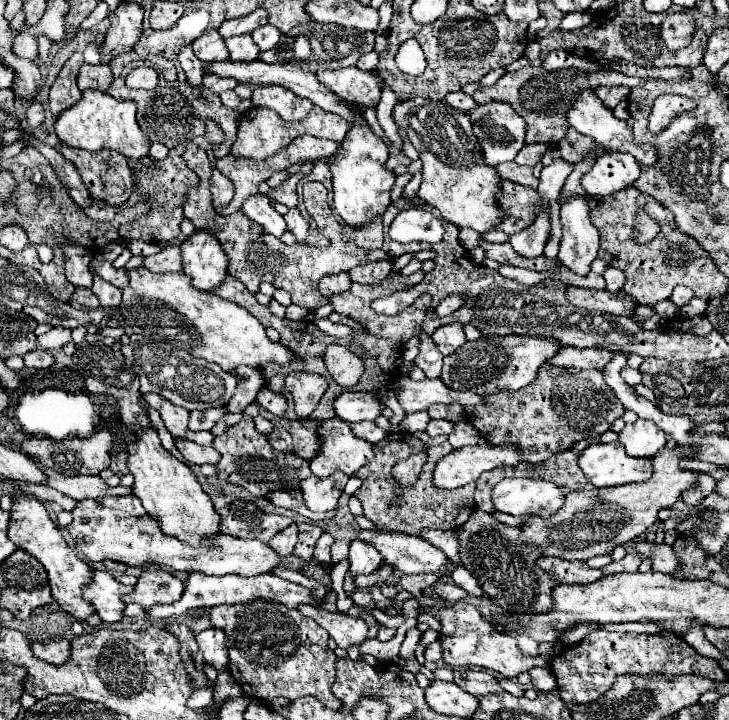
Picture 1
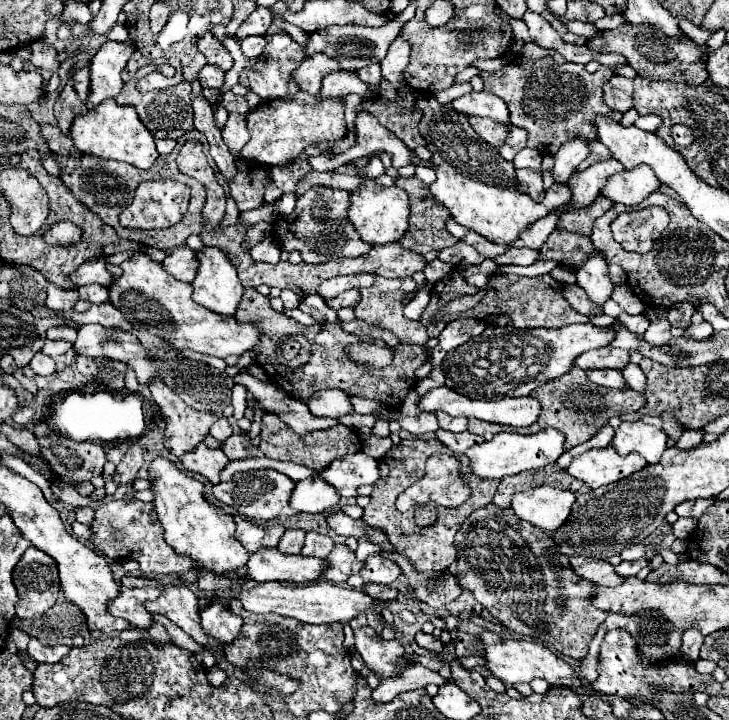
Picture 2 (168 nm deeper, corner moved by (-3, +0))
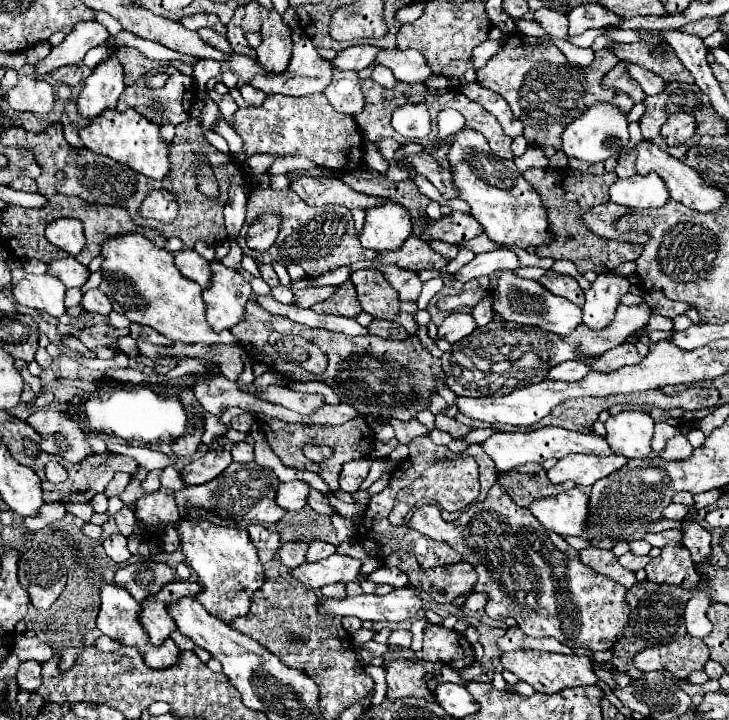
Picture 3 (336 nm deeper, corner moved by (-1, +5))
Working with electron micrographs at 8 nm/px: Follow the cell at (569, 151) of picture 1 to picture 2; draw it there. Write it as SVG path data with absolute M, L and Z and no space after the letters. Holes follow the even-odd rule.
M593 140L591 142L591 156L587 156L587 160L583 160L583 164L579 164L579 170L585 170L591 164L595 164L599 160L607 160L607 158L611 158L611 152L599 140Z

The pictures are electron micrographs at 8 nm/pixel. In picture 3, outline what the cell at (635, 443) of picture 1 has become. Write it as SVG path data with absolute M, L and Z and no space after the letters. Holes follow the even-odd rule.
M621 411L605 421L607 443L617 455L645 459L651 453L653 419L645 411Z

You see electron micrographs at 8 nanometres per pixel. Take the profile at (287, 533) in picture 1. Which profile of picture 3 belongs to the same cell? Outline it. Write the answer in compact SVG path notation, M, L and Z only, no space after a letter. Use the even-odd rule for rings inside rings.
M285 543L279 551L281 563L289 569L295 569L305 563L305 553L307 553L307 543Z

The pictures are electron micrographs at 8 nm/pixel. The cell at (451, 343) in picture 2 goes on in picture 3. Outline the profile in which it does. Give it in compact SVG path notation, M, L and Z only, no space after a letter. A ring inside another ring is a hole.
M451 313L441 325L439 325L439 339L447 339L449 343L457 343L463 337L471 335L475 331L475 319L469 313Z

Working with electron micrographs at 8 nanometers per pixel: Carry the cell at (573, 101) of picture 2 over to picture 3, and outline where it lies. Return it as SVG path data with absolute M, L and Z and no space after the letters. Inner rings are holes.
M511 33L501 51L477 71L477 83L499 93L511 107L513 115L525 127L525 139L529 145L551 145L561 149L561 133L565 127L587 111L597 101L607 101L621 107L623 113L633 109L633 101L623 91L611 91L603 87L603 77L619 63L613 51L597 51L589 67L569 63L565 55L543 37L527 37L523 33Z

